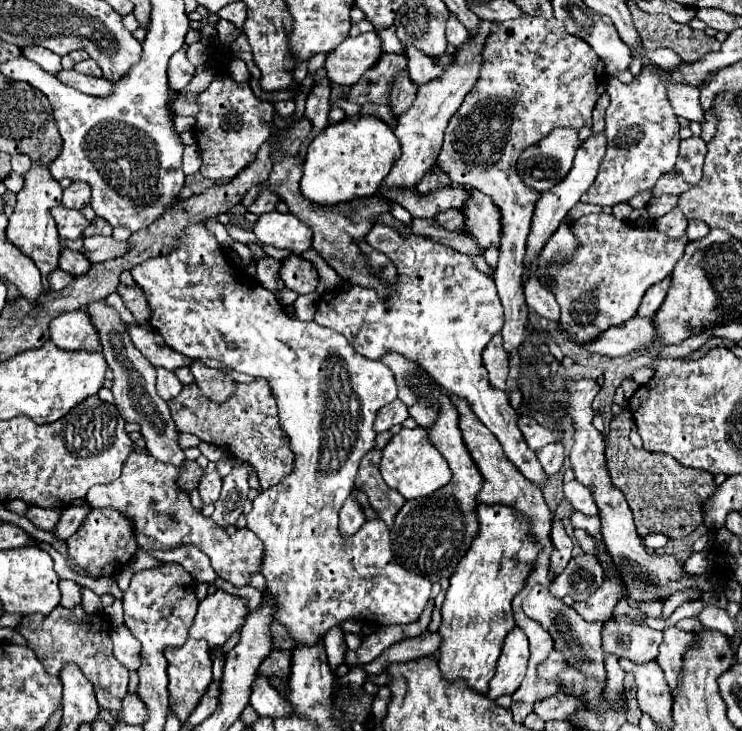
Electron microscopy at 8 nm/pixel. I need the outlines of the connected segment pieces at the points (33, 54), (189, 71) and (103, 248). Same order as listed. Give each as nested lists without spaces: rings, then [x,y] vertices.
[[[23,47],[23,57],[35,61],[39,67],[43,67],[45,71],[57,75],[61,71],[61,57],[55,55],[53,51],[47,51],[45,47]]]
[[[179,49],[179,51],[171,57],[167,75],[169,75],[169,85],[171,85],[173,89],[185,89],[187,83],[193,79],[195,67],[187,61],[185,49]]]
[[[87,237],[85,257],[91,263],[103,263],[107,259],[123,257],[129,251],[129,241],[115,241],[113,237]]]

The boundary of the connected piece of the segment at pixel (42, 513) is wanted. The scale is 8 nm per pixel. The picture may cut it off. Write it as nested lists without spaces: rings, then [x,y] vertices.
[[[29,507],[25,517],[37,527],[37,529],[43,529],[43,531],[53,531],[53,527],[57,525],[59,521],[59,513],[57,511],[51,511],[51,509],[43,509],[43,507]]]

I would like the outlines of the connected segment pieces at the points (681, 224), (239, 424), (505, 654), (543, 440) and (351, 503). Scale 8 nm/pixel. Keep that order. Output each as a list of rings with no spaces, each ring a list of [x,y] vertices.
[[[675,207],[669,213],[665,213],[663,217],[659,217],[655,221],[655,227],[657,227],[657,231],[661,231],[665,235],[677,237],[677,235],[683,235],[685,233],[685,229],[687,229],[687,217],[683,215],[683,211],[679,211]]]
[[[255,379],[253,383],[239,383],[233,397],[223,405],[205,399],[195,383],[185,385],[181,395],[171,399],[167,405],[181,433],[193,433],[201,441],[213,443],[225,449],[229,455],[251,463],[263,489],[277,485],[293,471],[293,451],[289,449],[287,435],[279,429],[275,399],[271,399],[271,391],[263,379]]]
[[[515,627],[505,637],[505,643],[497,661],[497,671],[495,671],[495,677],[491,679],[487,697],[495,701],[501,695],[513,695],[525,677],[527,659],[529,659],[527,635],[523,635],[523,631]]]
[[[521,415],[521,417],[519,417],[519,429],[521,429],[521,433],[525,435],[527,445],[529,445],[533,451],[539,451],[541,447],[545,447],[545,445],[549,445],[549,443],[559,443],[559,441],[561,441],[561,435],[559,435],[557,429],[541,427],[531,415]]]
[[[349,495],[345,505],[339,511],[339,533],[343,537],[351,537],[361,529],[363,523],[365,523],[365,515],[363,515],[359,503],[355,501],[355,497]]]

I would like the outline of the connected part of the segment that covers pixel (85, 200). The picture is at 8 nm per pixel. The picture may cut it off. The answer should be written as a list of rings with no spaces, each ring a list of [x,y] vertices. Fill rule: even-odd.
[[[73,181],[63,193],[63,205],[69,209],[83,209],[91,203],[91,187],[83,181]]]

